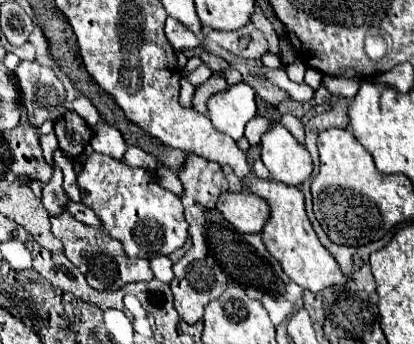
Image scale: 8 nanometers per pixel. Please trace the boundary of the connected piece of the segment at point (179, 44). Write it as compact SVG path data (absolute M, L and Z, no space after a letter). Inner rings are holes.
M172 17L166 19L166 37L168 37L170 45L174 47L174 51L196 49L200 45L200 41L194 37L194 33L190 33L182 23L178 23Z

